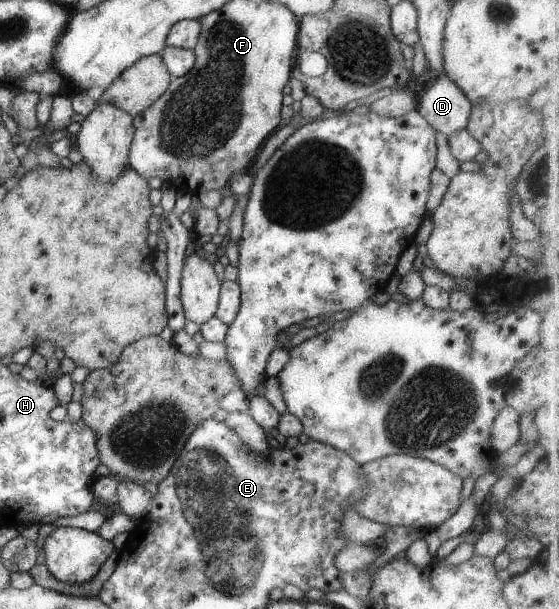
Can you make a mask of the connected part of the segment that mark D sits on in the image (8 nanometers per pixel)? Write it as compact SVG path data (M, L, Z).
M445 75L429 84L420 93L417 103L419 115L433 131L439 131L445 137L467 125L471 105Z

